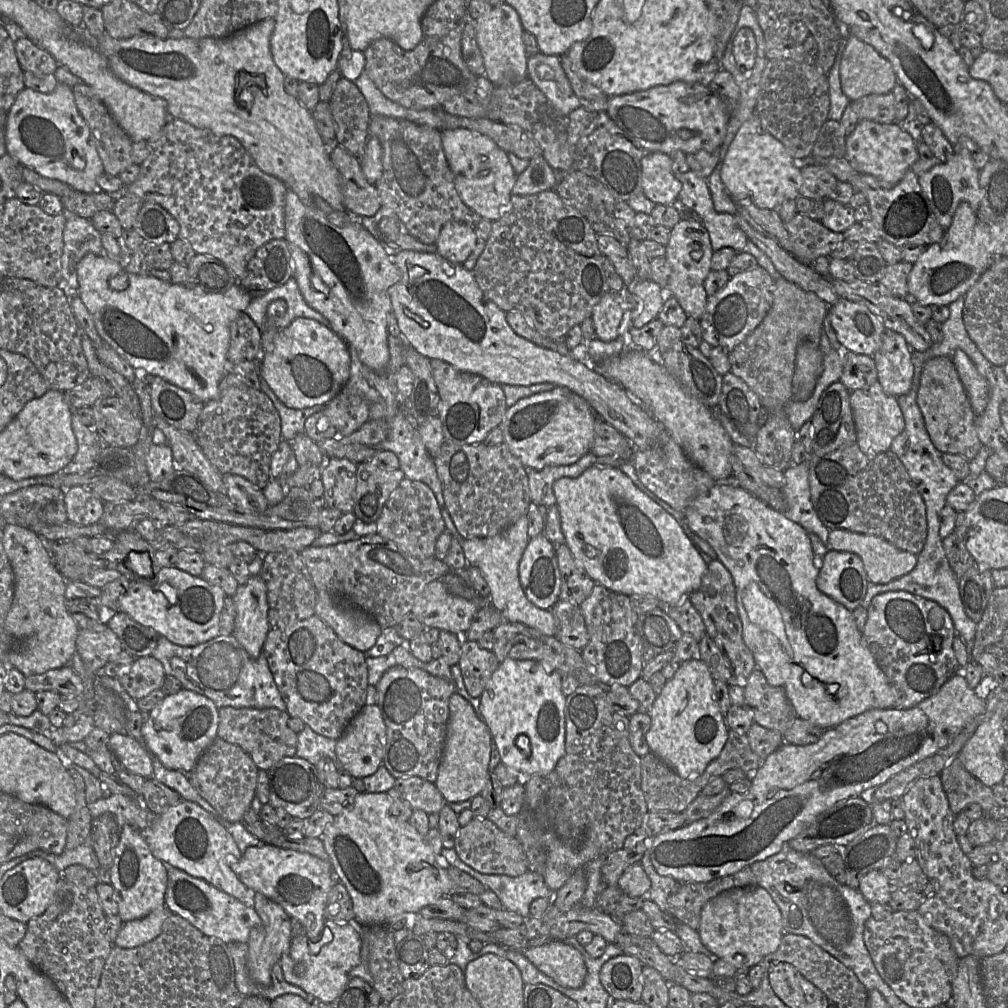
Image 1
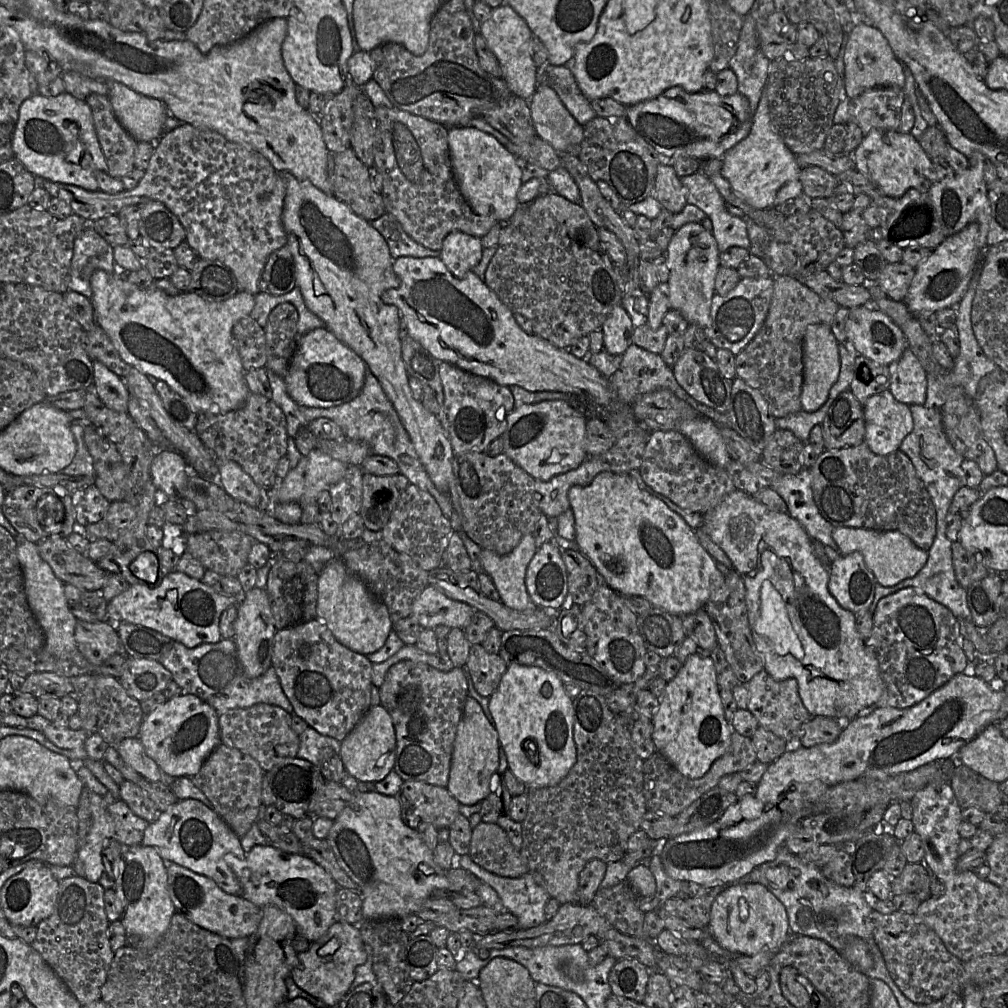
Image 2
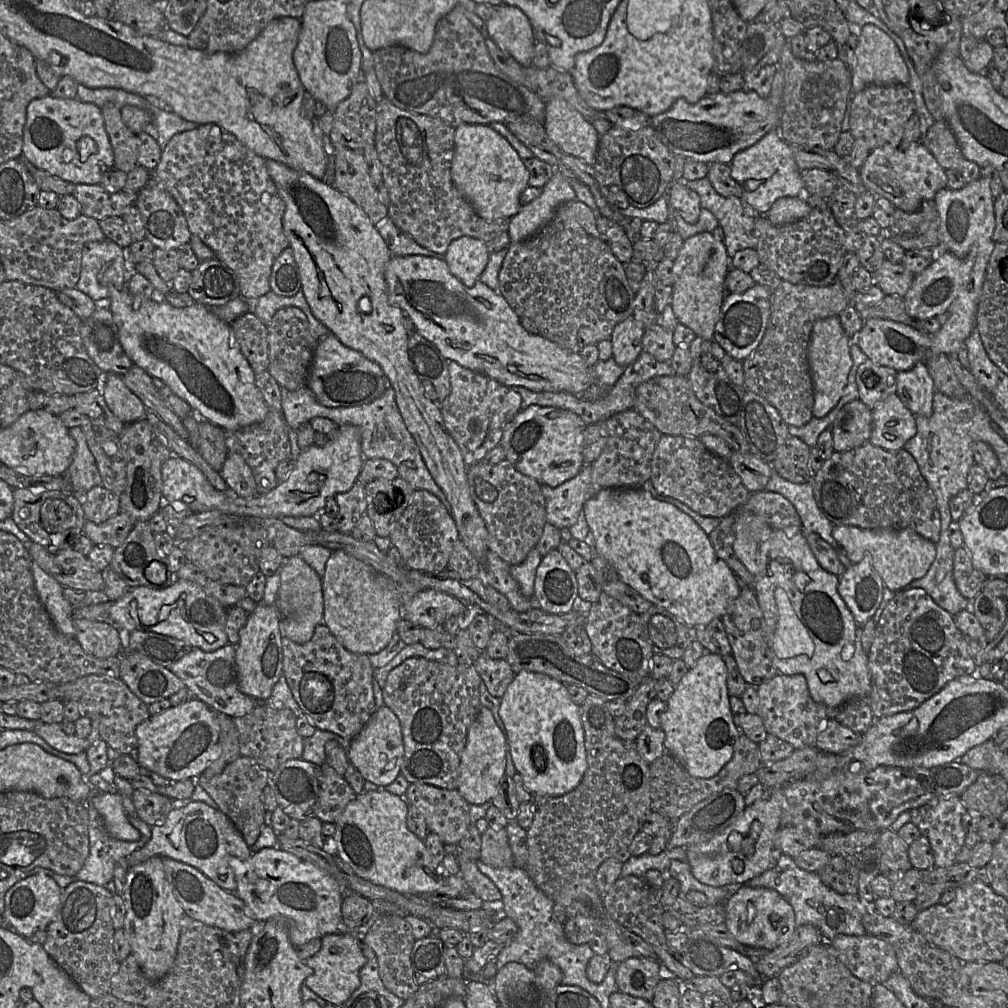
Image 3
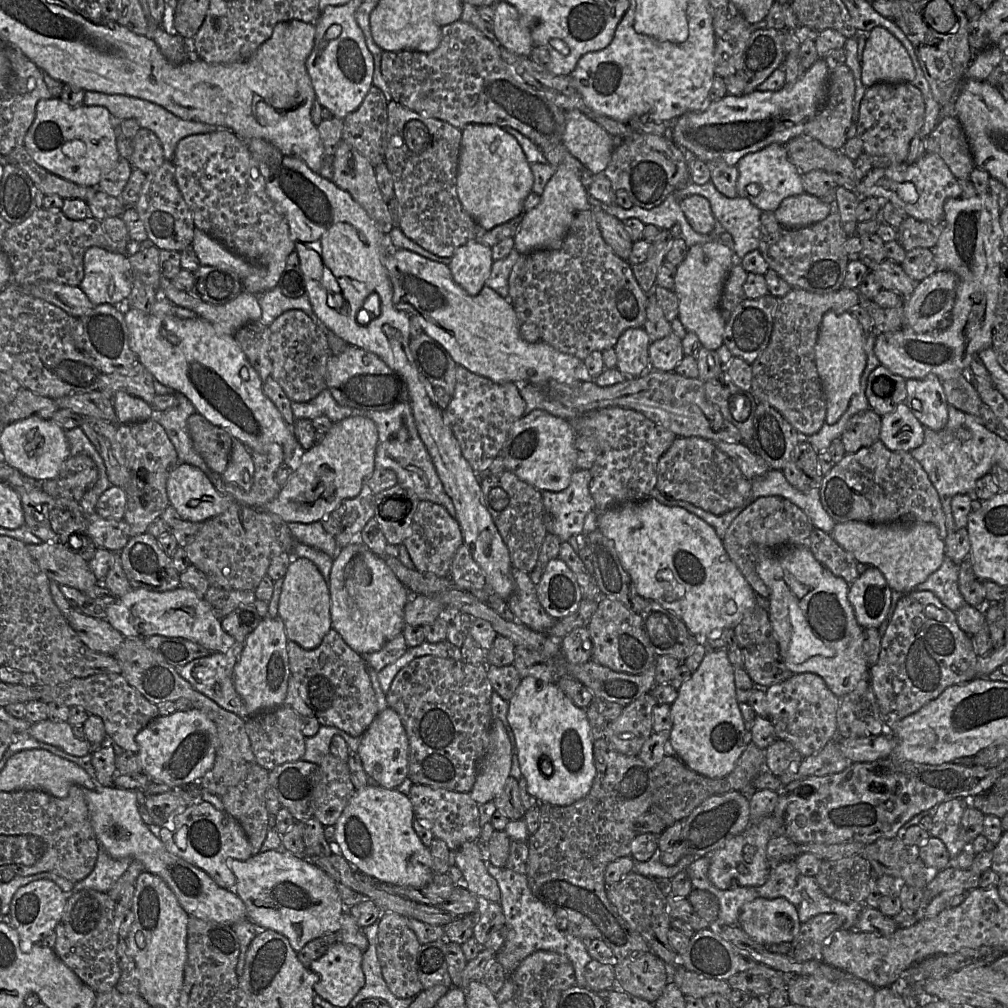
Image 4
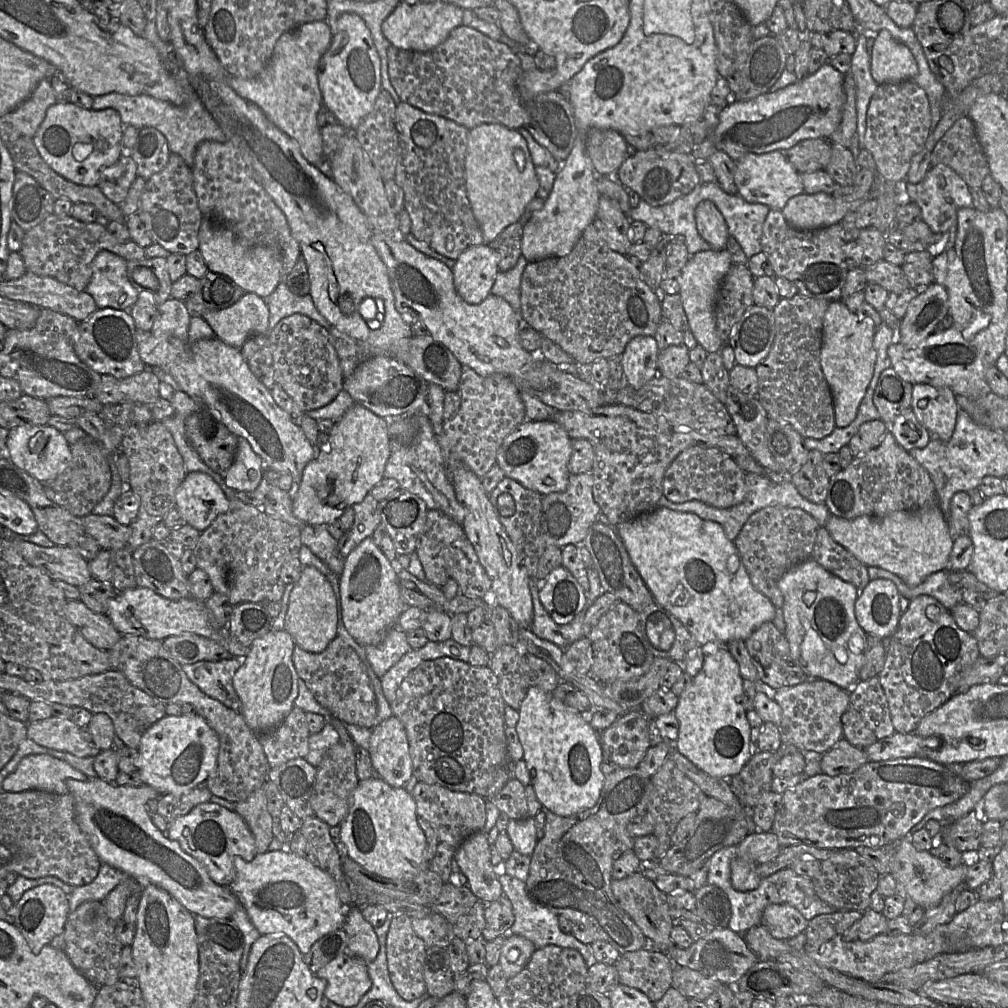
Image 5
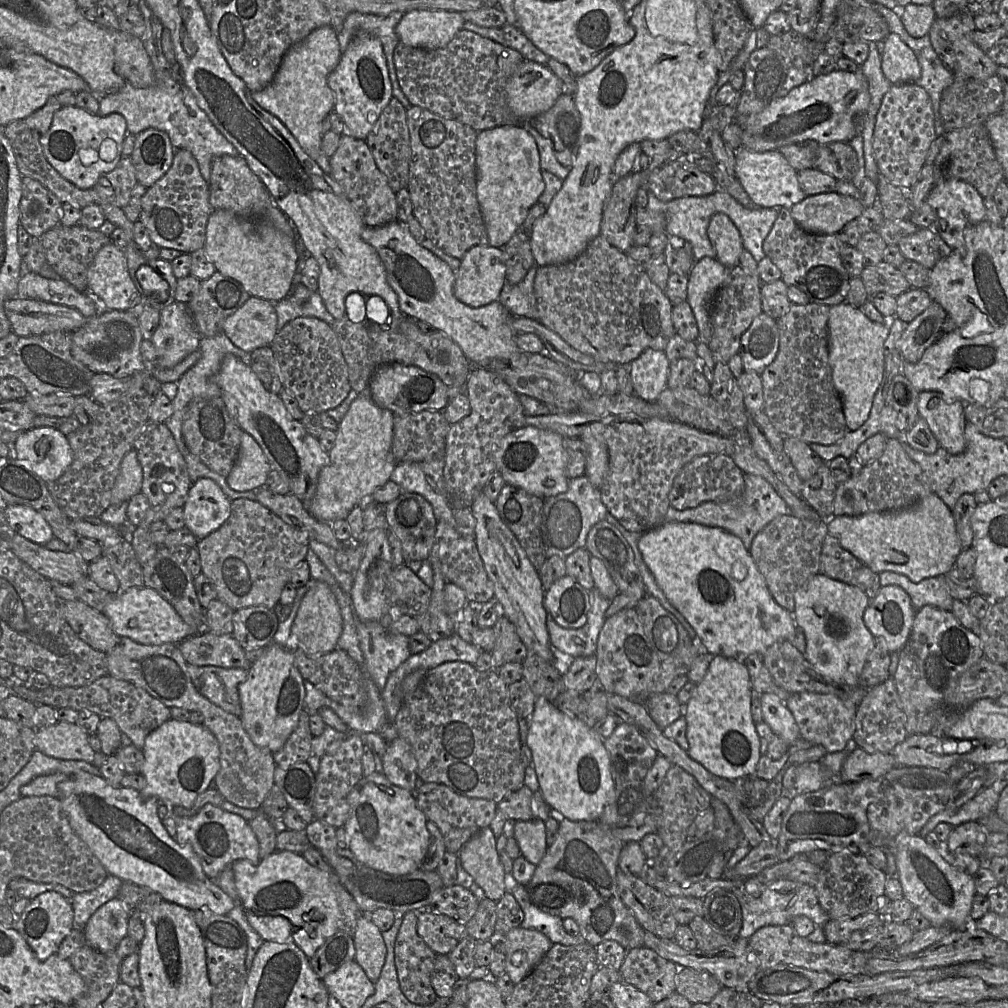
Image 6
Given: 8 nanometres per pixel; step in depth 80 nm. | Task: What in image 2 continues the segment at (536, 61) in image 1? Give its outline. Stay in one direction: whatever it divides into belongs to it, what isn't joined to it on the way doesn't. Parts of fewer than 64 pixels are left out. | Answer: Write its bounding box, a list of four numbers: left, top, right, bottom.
[537,63,597,125]

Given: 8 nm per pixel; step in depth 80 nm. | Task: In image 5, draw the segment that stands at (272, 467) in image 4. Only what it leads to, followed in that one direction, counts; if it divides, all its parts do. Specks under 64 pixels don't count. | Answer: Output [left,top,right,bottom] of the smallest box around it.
[236,471,309,528]

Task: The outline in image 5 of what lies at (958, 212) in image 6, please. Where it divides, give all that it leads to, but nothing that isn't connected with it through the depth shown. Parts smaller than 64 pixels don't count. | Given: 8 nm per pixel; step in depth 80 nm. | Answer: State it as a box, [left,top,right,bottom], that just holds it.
[896,164,973,234]

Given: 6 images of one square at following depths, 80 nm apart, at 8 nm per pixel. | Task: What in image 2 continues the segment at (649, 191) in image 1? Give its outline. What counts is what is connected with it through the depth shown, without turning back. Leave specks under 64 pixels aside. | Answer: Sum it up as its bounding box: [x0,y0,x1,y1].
[652,164,688,214]

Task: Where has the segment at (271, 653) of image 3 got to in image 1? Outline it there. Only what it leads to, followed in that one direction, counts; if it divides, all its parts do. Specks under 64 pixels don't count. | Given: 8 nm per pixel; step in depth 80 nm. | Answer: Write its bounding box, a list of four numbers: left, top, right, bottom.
[232,575,271,659]

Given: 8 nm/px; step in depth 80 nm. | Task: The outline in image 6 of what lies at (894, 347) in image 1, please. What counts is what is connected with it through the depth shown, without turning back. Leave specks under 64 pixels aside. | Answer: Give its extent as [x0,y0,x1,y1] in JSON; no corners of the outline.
[918,391,965,454]

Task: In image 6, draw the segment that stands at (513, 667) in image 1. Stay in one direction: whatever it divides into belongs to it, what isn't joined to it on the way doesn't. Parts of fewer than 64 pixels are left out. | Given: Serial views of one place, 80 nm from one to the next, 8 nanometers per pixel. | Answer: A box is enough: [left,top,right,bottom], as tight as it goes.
[526,696,615,821]

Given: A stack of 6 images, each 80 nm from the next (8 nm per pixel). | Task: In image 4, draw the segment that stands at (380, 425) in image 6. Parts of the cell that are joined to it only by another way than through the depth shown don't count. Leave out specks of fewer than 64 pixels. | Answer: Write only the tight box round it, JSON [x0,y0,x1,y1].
[264,416,378,523]

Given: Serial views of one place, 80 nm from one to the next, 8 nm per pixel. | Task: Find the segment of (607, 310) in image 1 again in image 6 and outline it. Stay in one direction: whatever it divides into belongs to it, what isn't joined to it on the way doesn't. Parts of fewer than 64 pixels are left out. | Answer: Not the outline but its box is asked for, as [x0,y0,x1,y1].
[629,349,670,402]

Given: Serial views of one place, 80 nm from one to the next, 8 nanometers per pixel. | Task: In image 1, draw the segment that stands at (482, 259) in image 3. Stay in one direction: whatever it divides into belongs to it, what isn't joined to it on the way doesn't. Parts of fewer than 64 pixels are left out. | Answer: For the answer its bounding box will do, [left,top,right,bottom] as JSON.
[437,221,477,264]

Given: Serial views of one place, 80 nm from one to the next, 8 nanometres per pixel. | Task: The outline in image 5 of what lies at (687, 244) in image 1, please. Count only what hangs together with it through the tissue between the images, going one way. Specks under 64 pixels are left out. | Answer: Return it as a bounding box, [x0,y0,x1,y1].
[679,249,733,353]

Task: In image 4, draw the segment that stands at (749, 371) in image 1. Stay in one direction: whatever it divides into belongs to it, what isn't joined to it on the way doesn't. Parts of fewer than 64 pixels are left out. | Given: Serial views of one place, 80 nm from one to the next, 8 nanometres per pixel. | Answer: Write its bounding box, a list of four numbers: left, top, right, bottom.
[750,287,859,434]

